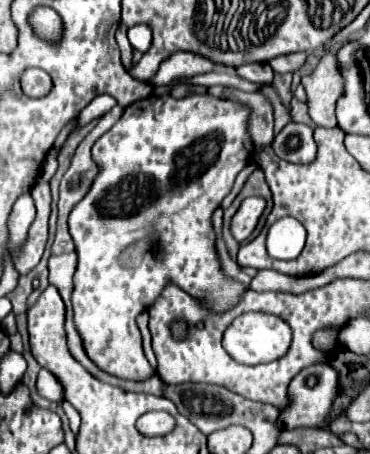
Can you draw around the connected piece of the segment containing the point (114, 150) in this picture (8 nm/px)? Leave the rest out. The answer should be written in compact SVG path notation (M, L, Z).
M192 94L180 100L172 96L148 96L128 106L122 118L92 146L98 174L88 194L68 216L70 236L78 254L72 308L74 326L84 350L104 372L134 382L154 374L142 350L136 316L148 310L168 284L202 298L216 312L232 308L246 290L244 284L232 282L220 272L210 220L212 212L230 192L238 172L252 162L254 148L246 134L246 122L246 106L210 94Z

